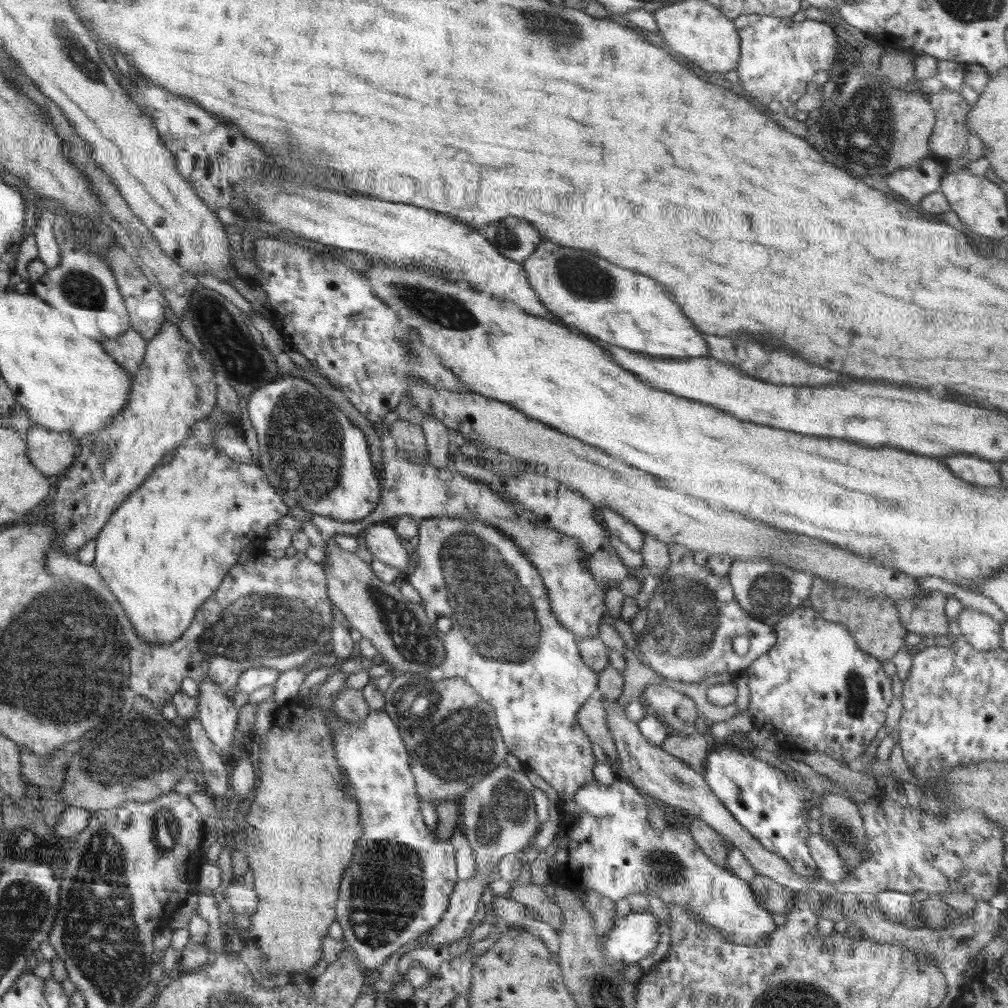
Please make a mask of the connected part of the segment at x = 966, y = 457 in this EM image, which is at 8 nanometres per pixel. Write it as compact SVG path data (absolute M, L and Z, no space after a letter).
M968 453L946 455L940 459L953 476L981 487L1004 486L998 466Z

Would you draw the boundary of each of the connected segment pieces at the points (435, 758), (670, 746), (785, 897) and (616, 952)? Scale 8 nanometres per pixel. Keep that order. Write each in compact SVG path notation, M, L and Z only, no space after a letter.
M398 672L383 695L383 709L399 728L407 748L419 802L439 802L446 799L454 801L454 798L462 796L479 783L484 775L505 762L508 752L497 728L493 708L466 680L450 678L442 682L432 682L424 673Z
M672 732L671 736L661 744L661 747L668 754L683 760L696 772L703 772L704 760L709 753L710 744L709 737L700 732Z
M757 875L748 884L752 894L756 896L756 900L775 917L784 917L785 914L792 911L791 906L794 903L794 899L796 899L796 891L789 890L762 875Z
M648 910L628 912L616 923L600 941L604 955L611 962L621 960L627 965L652 956L661 939L658 933L659 920Z

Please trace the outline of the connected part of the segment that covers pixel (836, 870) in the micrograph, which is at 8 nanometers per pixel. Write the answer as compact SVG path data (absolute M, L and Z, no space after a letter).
M810 833L807 838L807 845L811 857L819 869L818 876L832 883L838 883L847 878L851 868L839 855L837 846L830 844L825 836L822 836L821 833Z

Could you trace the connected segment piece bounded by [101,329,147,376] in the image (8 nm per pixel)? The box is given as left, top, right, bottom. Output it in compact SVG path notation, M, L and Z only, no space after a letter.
M134 329L114 338L104 338L101 344L106 351L133 376L142 364L147 341Z

